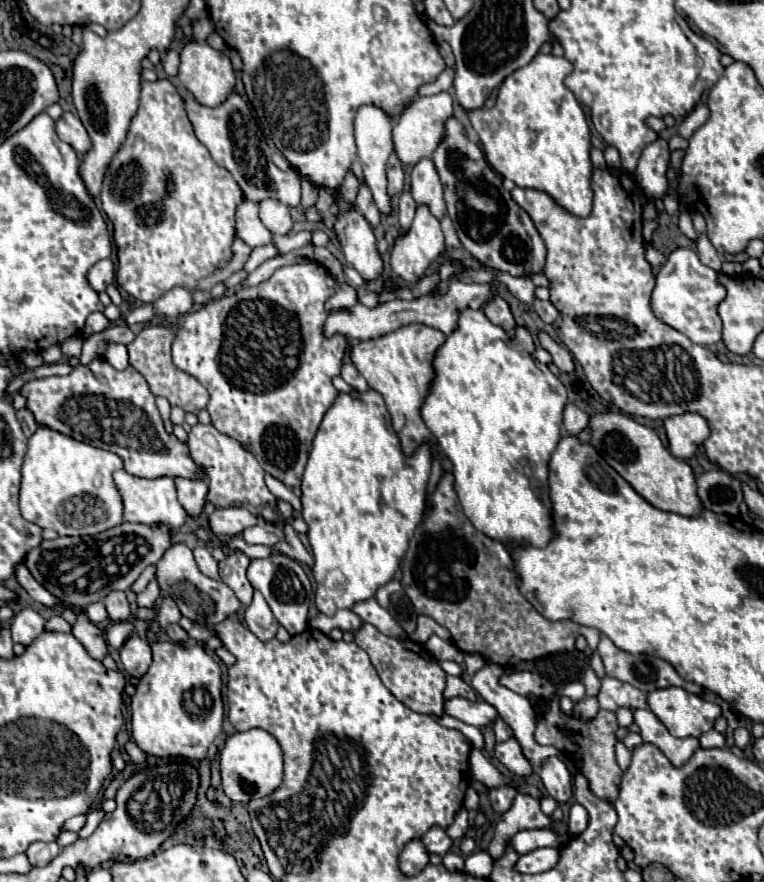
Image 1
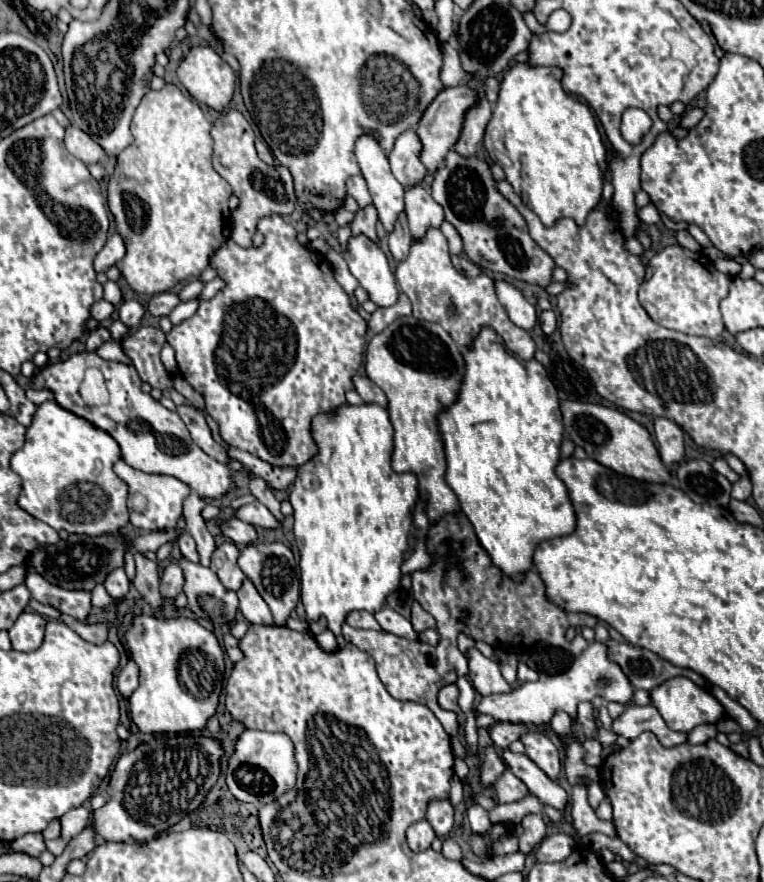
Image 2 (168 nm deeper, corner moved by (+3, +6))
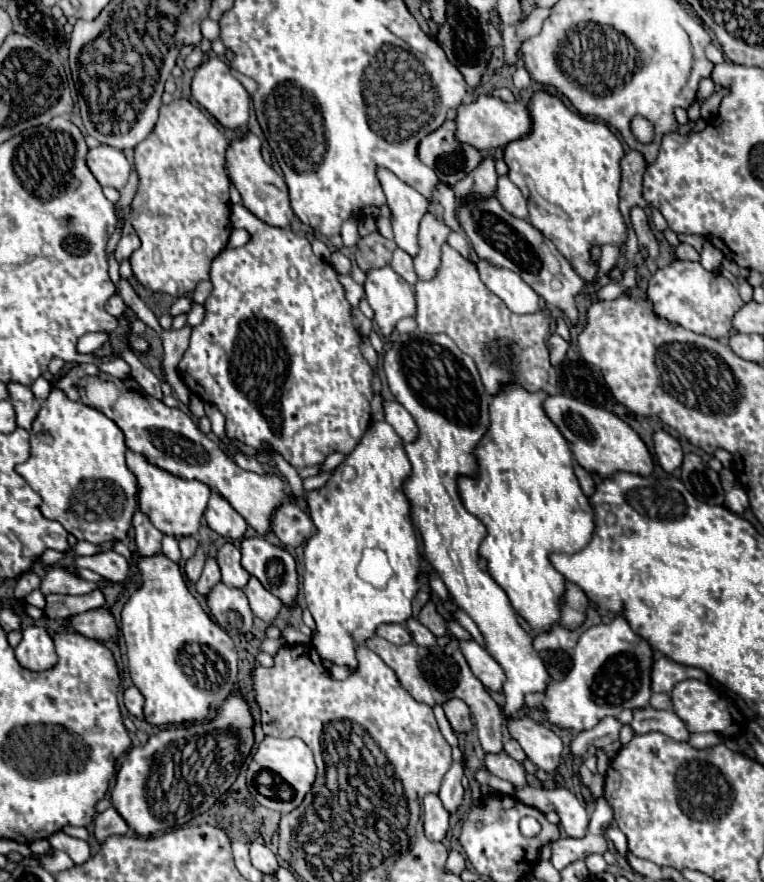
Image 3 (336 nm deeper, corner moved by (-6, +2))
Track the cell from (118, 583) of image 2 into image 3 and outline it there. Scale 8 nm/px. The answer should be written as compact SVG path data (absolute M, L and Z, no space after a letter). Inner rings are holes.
M104 551L92 557L74 557L74 563L114 583L124 583L128 579L128 559L114 551Z

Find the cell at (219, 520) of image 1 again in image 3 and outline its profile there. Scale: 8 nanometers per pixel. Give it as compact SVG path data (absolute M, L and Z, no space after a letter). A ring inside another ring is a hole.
M284 503L272 519L272 529L276 537L290 547L298 547L314 535L314 521L298 503Z

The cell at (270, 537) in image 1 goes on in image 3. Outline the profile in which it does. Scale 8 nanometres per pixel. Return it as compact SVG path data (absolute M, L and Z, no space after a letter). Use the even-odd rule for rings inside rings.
M214 489L210 493L210 501L208 501L204 517L210 529L214 529L218 535L226 539L242 539L248 527L246 521L230 507L230 503L222 499L222 495L218 495L218 491Z

